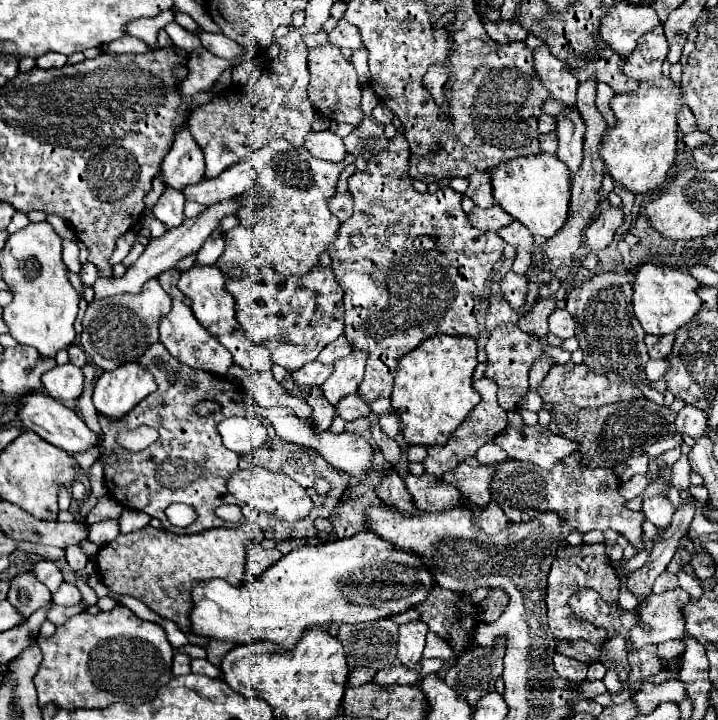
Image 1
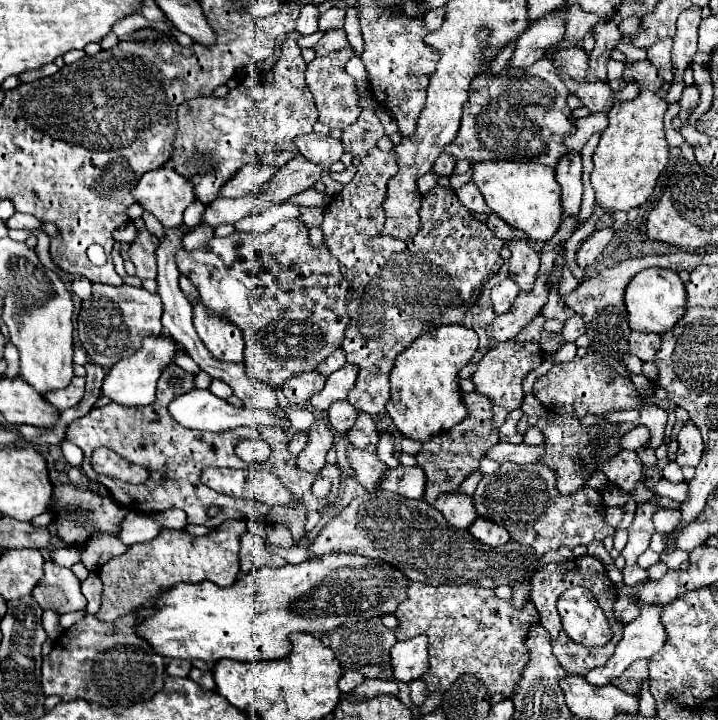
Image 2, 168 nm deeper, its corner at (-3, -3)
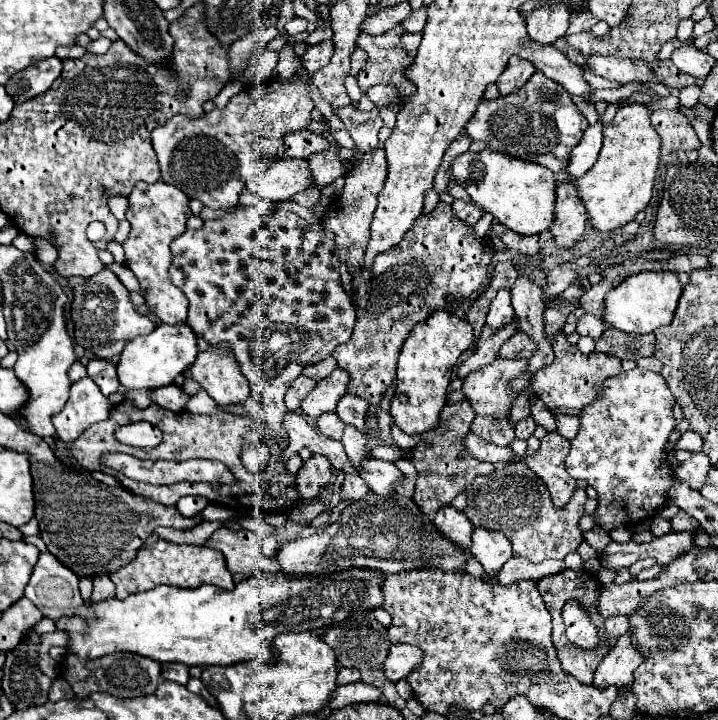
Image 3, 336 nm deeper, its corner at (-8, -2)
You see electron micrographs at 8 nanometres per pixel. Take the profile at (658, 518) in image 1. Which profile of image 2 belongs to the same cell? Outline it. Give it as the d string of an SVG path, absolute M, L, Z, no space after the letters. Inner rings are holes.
M657 509L653 515L653 523L657 533L669 535L679 523L679 511L677 509Z

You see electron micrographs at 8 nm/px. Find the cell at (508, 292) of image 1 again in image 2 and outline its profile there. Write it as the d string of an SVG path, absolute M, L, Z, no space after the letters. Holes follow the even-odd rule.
M507 277L503 279L501 283L497 283L493 289L491 289L491 301L493 301L493 309L497 315L501 313L507 313L511 309L511 303L515 301L515 297L519 295L519 285Z

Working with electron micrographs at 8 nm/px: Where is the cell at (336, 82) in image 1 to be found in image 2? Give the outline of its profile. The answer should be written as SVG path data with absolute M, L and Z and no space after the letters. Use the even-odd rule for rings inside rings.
M347 47L343 51L335 51L331 55L323 55L307 63L307 87L313 93L315 105L319 109L319 121L331 129L345 129L355 123L355 119L361 113L359 107L359 93L355 87L355 79L345 71L345 63L353 55L353 47Z

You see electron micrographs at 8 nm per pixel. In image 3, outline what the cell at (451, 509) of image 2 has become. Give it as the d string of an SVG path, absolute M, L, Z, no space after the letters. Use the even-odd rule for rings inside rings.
M444 506L438 510L436 518L434 518L436 530L446 536L448 540L452 540L454 544L458 544L462 550L468 550L472 546L472 526L470 522L464 518L464 512L452 508L452 506Z

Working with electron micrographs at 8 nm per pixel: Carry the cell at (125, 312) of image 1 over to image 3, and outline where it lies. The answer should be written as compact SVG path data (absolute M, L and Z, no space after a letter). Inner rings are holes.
M108 268L100 274L94 274L92 278L86 278L86 282L74 286L72 292L74 300L70 304L70 318L74 322L74 338L84 350L98 358L116 358L132 338L150 334L156 328L150 318L134 310L128 290Z

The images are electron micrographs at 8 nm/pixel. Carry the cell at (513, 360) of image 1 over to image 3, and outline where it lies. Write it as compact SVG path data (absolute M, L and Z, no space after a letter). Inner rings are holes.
M496 358L484 370L468 374L462 392L476 414L500 416L510 414L514 398L506 394L506 384L524 372L526 360Z

